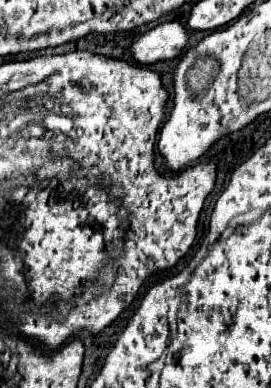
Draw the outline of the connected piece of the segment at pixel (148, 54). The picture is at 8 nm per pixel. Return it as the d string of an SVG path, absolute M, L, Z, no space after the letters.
M165 22L139 36L131 54L139 64L155 64L159 60L177 58L189 42L189 30L181 22Z

